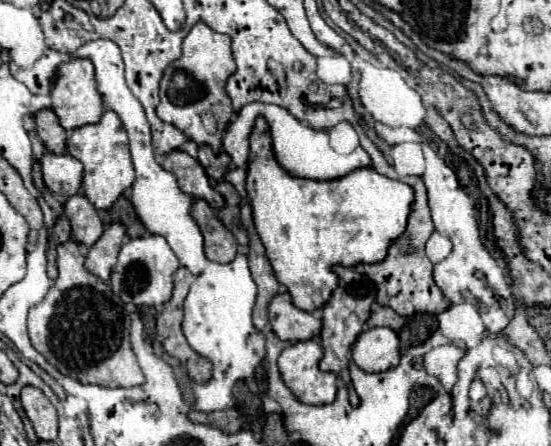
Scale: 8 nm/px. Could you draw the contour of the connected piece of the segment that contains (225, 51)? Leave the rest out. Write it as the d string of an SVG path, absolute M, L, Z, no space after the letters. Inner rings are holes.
M197 22L187 38L183 40L181 48L181 58L173 60L161 78L161 90L159 90L159 106L157 106L157 116L163 122L169 122L177 126L189 140L197 144L209 144L215 152L221 150L221 138L227 130L227 122L233 114L231 108L231 98L225 92L225 82L227 78L235 72L235 60L231 54L231 38L227 34L219 34L211 30L205 22ZM211 110L215 120L217 120L217 132L209 134L203 124L201 124L201 114Z

